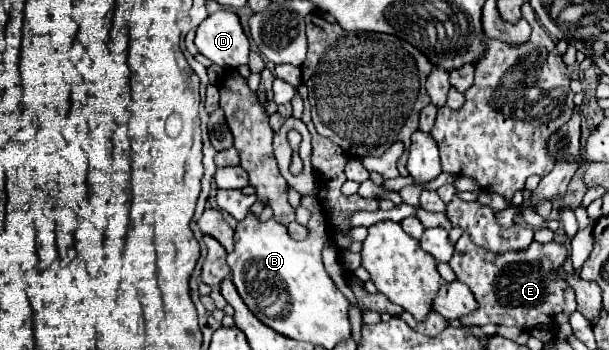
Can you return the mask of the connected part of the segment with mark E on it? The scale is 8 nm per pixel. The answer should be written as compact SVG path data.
M462 234L462 238L456 242L456 254L450 266L456 272L458 280L472 288L480 308L476 310L476 314L468 314L468 318L462 318L460 322L472 326L518 326L522 330L530 330L540 324L560 326L562 316L564 322L568 322L570 314L576 310L574 290L568 286L566 280L552 278L552 272L556 272L566 262L566 258L566 246L556 240L548 244L532 242L526 250L494 254L490 250L484 250L482 246L476 246L470 234Z

